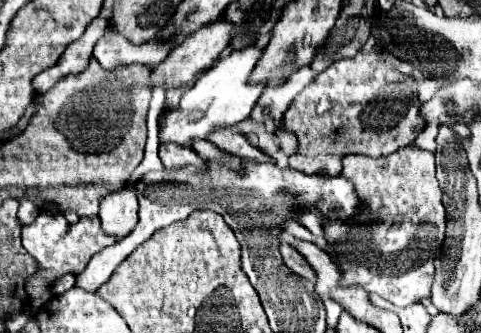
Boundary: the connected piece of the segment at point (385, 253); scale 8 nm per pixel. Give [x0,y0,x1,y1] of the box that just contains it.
[322,145,446,307]

